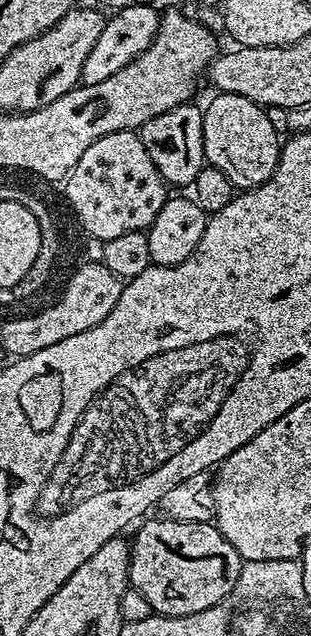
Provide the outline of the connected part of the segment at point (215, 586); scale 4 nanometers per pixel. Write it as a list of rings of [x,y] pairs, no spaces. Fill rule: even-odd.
[[[165,515],[150,520],[143,520],[137,526],[138,534],[130,541],[130,584],[148,599],[151,610],[164,617],[179,617],[223,604],[233,594],[244,562],[218,526],[209,521],[174,521]]]

